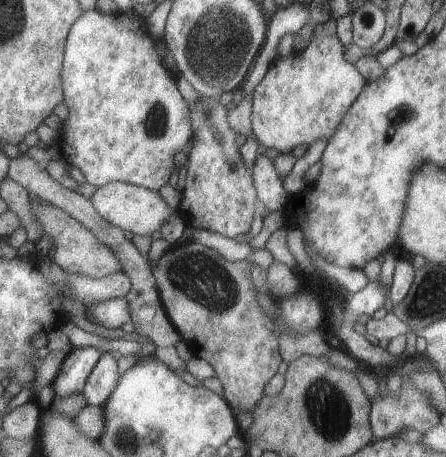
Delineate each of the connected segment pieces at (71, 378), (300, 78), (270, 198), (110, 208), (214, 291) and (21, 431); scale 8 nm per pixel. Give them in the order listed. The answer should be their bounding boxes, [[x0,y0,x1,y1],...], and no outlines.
[[54,347,103,400],[252,20,367,152],[253,154,288,211],[89,181,176,234],[148,240,283,416],[5,399,42,440]]

